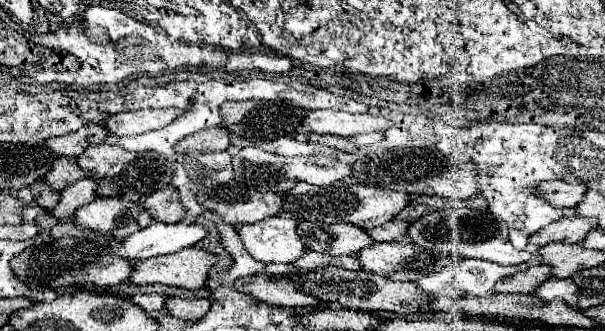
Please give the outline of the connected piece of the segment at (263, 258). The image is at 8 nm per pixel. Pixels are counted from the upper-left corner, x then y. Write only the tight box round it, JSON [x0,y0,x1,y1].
[238,216,304,264]

